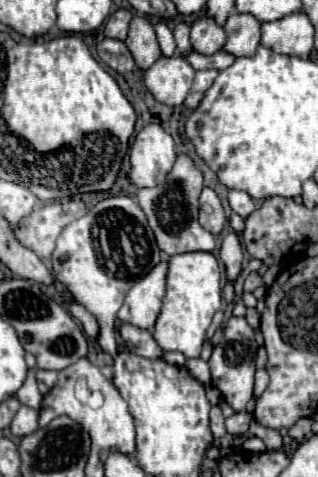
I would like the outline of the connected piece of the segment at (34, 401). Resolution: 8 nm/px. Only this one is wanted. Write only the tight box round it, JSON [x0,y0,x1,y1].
[16,369,42,409]

